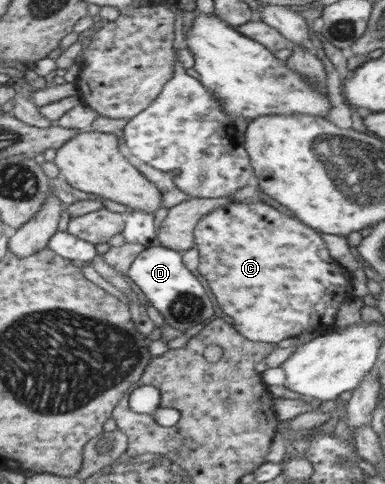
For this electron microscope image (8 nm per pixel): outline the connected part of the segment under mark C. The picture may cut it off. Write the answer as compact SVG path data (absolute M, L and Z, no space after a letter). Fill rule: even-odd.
M233 200L201 218L193 234L196 236L193 248L198 250L199 255L198 275L206 279L206 287L217 299L222 313L232 319L233 327L250 341L276 344L306 331L308 327L332 325L334 313L348 297L346 271L330 259L322 239L309 225L302 225L300 221L262 205L262 202ZM326 289L334 291L334 295L324 295Z

